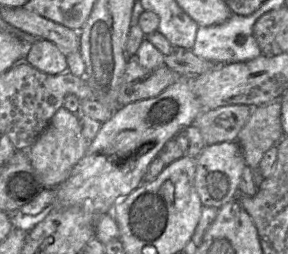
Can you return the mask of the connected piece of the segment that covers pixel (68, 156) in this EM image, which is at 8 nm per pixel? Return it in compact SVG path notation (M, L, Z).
M64 106L60 107L46 129L28 149L31 164L45 189L56 189L68 179L73 168L86 154L90 143L82 134L80 115L71 113Z

